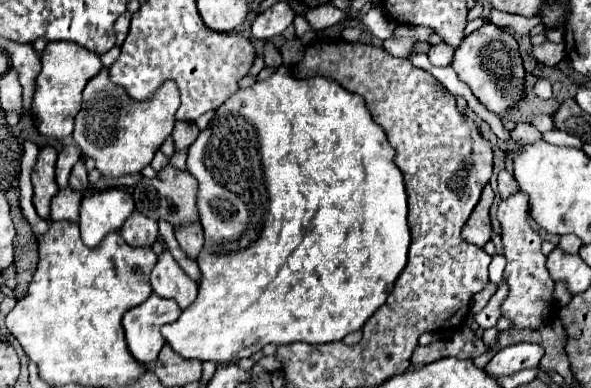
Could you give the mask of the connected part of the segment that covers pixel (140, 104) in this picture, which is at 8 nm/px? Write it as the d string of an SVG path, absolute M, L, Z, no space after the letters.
M102 67L100 73L92 77L84 89L84 101L76 115L72 137L82 153L96 161L96 169L100 169L102 177L140 173L146 165L150 165L156 149L160 149L164 139L172 133L178 107L180 97L176 83L162 83L160 91L156 91L152 99L136 101L128 97L122 87L112 85L108 79L108 67Z

